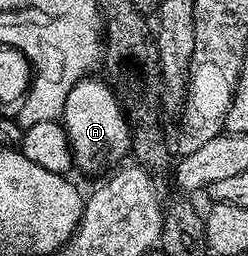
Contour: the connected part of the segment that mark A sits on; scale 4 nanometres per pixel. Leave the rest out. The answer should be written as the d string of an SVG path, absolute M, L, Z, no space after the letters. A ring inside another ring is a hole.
M87 77L81 79L68 93L68 101L64 105L60 116L61 122L65 126L66 135L69 139L70 150L73 152L73 162L86 171L94 171L97 167L106 167L109 163L118 165L127 158L131 150L131 124L128 122L127 112L122 112L122 107L118 104L118 99L114 96L114 91L106 83L94 79L98 77Z

